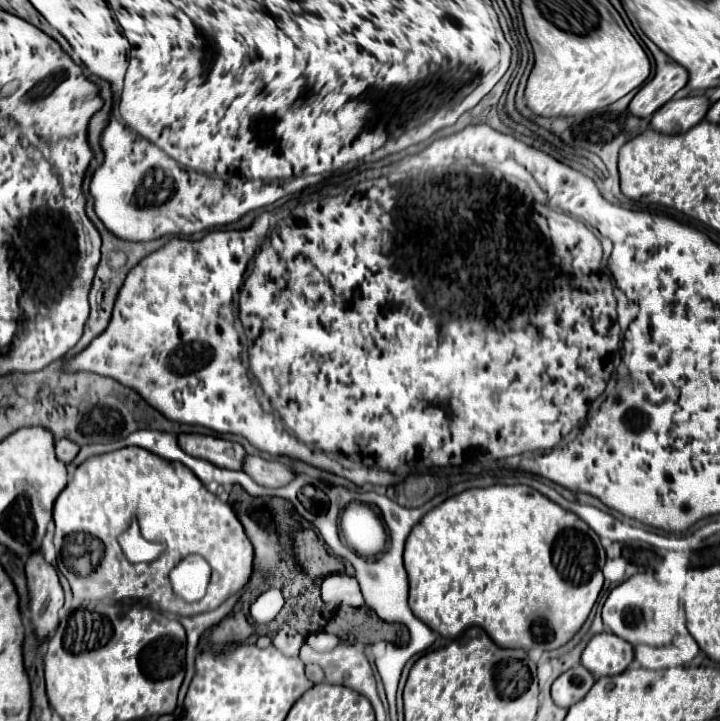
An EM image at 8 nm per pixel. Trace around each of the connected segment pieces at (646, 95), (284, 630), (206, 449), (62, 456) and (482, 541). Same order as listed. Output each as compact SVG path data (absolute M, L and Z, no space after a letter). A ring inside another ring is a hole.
M653 42L647 44L655 58L655 76L641 86L641 90L633 96L629 110L637 118L647 118L655 110L659 110L663 104L667 104L689 80L687 70L677 64L673 58L663 54L659 46Z
M283 624L277 630L277 634L273 636L273 646L277 650L281 650L285 656L297 656L303 642L305 642L305 638L301 634L297 634L297 630L291 628L289 624Z
M179 434L179 438L187 454L205 458L221 468L243 470L247 452L239 442L231 442L217 436L205 436L205 434Z
M65 438L55 442L55 456L57 456L57 460L61 460L63 464L69 464L69 462L77 456L77 452L79 452L79 446L73 444L73 442L69 442L69 440L65 440Z
M493 484L487 488L471 488L465 490L457 496L447 498L445 502L441 502L439 506L435 506L433 510L429 510L411 530L407 544L405 544L405 570L409 576L409 608L413 610L413 614L423 620L433 632L445 636L445 638L455 638L455 630L465 630L469 626L481 626L489 638L493 638L493 642L497 642L497 646L501 648L523 648L529 650L537 644L535 636L533 636L533 626L537 622L545 622L549 628L549 634L545 634L545 650L553 650L563 646L565 642L569 642L575 632L583 626L583 622L587 620L599 592L603 586L603 574L601 568L605 564L605 550L597 538L597 534L593 530L589 530L589 526L585 522L581 522L581 518L577 518L573 512L557 506L553 500L545 498L541 492L529 488L529 486L505 486L505 484Z

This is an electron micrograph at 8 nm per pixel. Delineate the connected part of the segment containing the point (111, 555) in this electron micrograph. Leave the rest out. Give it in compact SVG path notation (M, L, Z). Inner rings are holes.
M129 446L87 458L55 500L53 520L53 542L59 550L57 568L69 580L77 598L147 598L149 602L157 602L167 612L195 616L221 606L221 602L237 594L251 576L253 546L233 508L211 494L199 478L193 478L191 470L181 466L181 462L157 458L143 448ZM133 516L139 520L143 538L153 538L157 542L161 538L161 542L167 544L165 558L161 558L161 562L131 566L121 554L117 534L129 528ZM93 540L103 544L103 556L95 570ZM189 554L201 554L213 570L207 596L195 604L185 604L175 598L167 578L171 568Z

